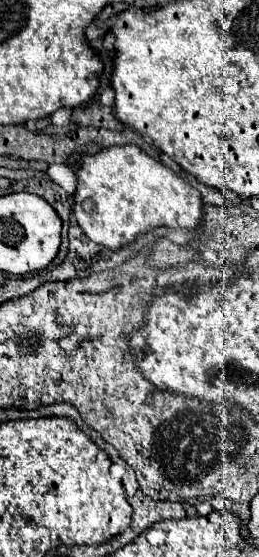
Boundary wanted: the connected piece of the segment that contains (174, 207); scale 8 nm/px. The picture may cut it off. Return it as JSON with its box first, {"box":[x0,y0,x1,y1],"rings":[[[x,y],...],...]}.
{"box":[73,145,203,249],"rings":[[[113,145],[97,155],[83,155],[79,159],[73,199],[73,213],[83,233],[109,249],[119,249],[157,225],[193,229],[203,217],[201,193],[137,145]]]}

